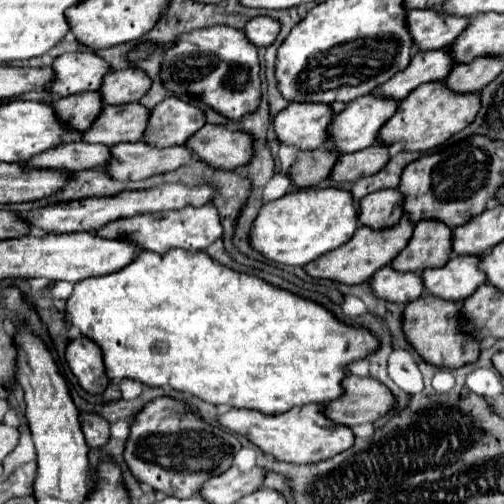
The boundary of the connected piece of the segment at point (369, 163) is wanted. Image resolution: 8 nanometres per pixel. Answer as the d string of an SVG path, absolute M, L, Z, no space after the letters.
M374 144L374 146L366 148L366 150L342 156L338 160L338 164L334 166L330 178L334 178L336 182L344 182L344 180L354 182L358 178L364 178L364 176L370 176L374 172L380 172L388 162L390 162L388 146Z

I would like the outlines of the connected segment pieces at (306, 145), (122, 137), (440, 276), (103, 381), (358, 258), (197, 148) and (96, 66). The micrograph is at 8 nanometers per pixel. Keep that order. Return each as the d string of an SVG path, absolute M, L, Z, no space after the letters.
M288 104L274 118L274 132L282 144L296 144L300 150L314 150L326 142L326 128L334 120L328 104Z
M138 102L106 106L98 120L84 132L84 140L90 144L106 144L114 146L120 142L136 142L146 132L146 124L150 120L150 110L142 108Z
M456 256L442 268L426 268L422 272L424 286L438 298L464 302L478 286L486 284L486 276L478 272L480 256Z
M78 336L78 338L70 340L70 344L66 348L66 360L68 360L74 376L78 378L80 386L86 392L100 394L106 390L110 380L106 376L102 348L94 340L90 340L86 336Z
M406 214L396 226L390 226L386 230L372 230L368 226L360 226L358 232L354 232L352 240L342 244L342 248L334 248L334 252L326 252L326 256L320 256L318 260L306 264L304 270L314 278L328 278L344 284L366 282L370 280L370 276L374 276L374 272L378 272L378 268L388 266L398 256L398 252L406 248L412 230L414 230L414 222Z
M220 124L202 126L186 146L214 168L230 170L254 158L254 136L242 130L228 130Z
M92 50L66 52L54 60L52 68L56 72L56 80L50 90L60 96L98 90L104 76L110 72L110 64Z

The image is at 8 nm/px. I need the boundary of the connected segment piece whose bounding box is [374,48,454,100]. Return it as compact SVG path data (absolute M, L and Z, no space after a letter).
M446 48L438 52L416 52L408 64L406 70L394 74L386 84L378 86L374 94L382 96L392 96L396 100L406 98L414 88L418 88L424 82L434 82L434 80L444 80L454 64L450 64L450 52Z

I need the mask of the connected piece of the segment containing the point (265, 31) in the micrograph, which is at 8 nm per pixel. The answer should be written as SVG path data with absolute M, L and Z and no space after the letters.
M256 16L256 18L252 18L246 24L244 32L246 32L248 40L254 46L270 46L276 40L280 28L282 28L282 24L278 20L274 20L274 18L270 18L270 16Z

